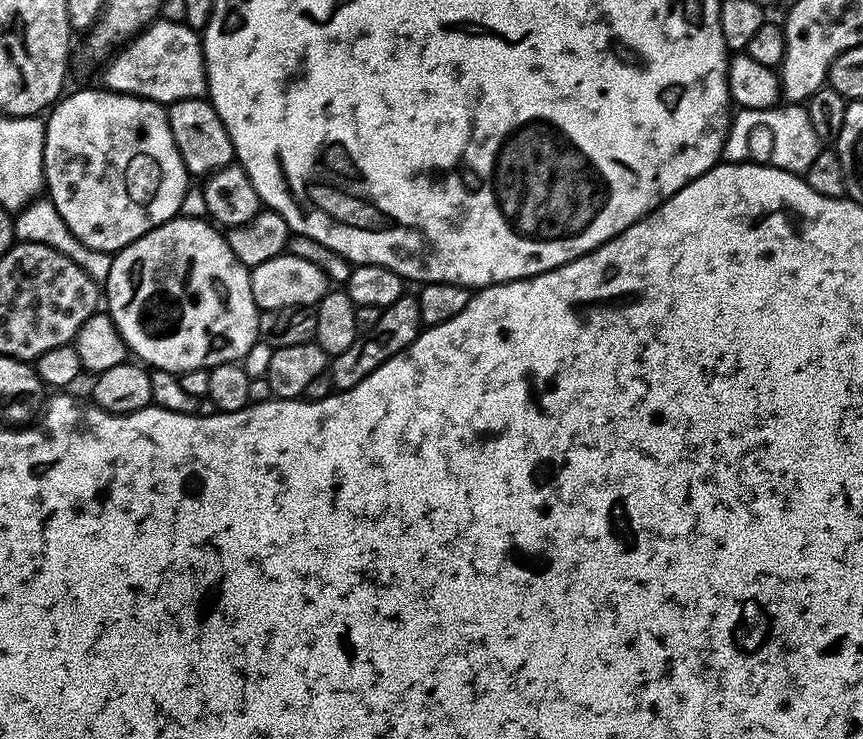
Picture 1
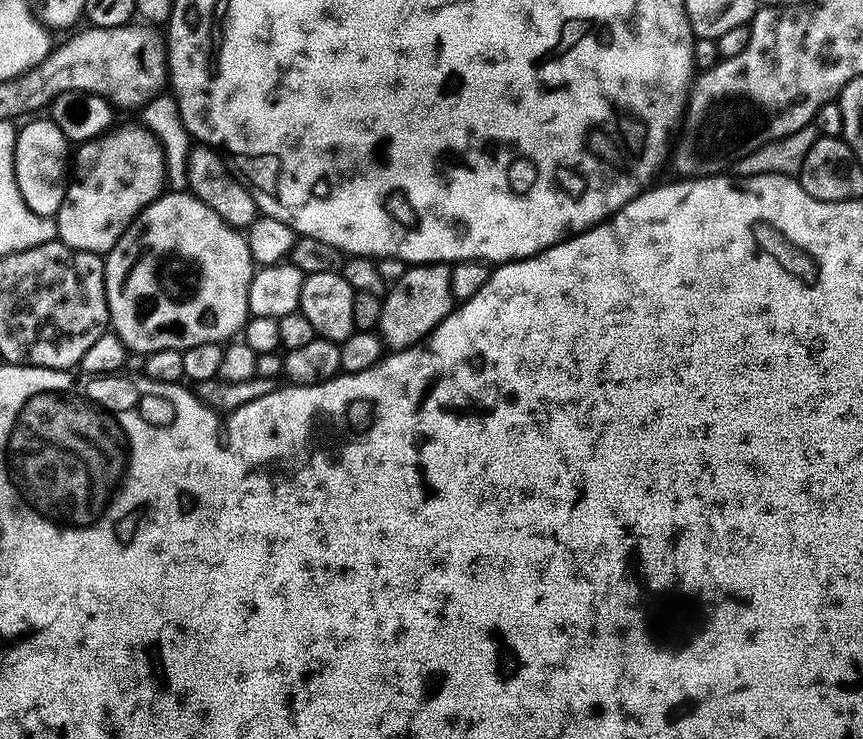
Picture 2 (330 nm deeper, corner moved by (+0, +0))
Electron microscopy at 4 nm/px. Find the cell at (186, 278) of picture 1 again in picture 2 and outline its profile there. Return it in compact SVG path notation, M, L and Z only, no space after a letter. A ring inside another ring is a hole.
M168 190L156 197L151 204L140 209L140 213L132 220L132 225L118 238L118 242L106 253L104 260L104 285L108 299L108 318L111 331L121 340L129 353L142 352L149 354L156 351L170 350L171 348L185 350L202 343L220 344L229 338L235 337L243 329L244 321L249 319L248 295L250 282L254 275L254 261L248 241L237 229L222 219L210 206L206 206L198 197L188 190Z

